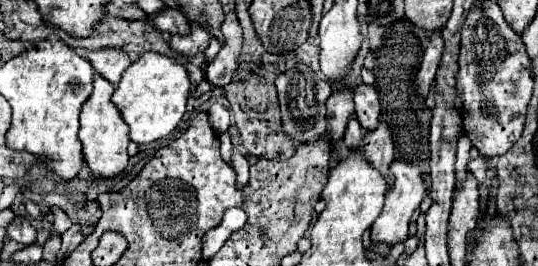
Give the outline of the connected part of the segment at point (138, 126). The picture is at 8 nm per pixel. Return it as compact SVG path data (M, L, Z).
M149 51L143 59L129 65L113 91L111 101L129 125L129 139L137 145L145 145L167 137L179 125L189 99L189 89L191 83L183 65L175 63L171 57Z

